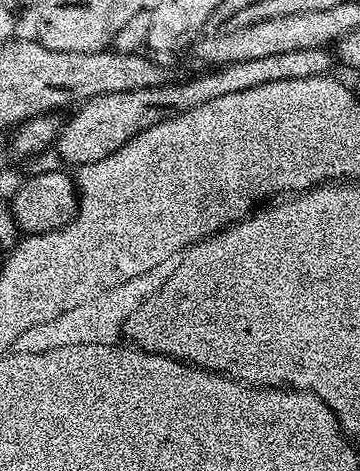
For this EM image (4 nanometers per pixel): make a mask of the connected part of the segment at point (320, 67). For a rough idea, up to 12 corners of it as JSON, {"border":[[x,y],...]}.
{"border":[[329,47],[84,100],[57,132],[74,168],[215,97],[334,69]]}

